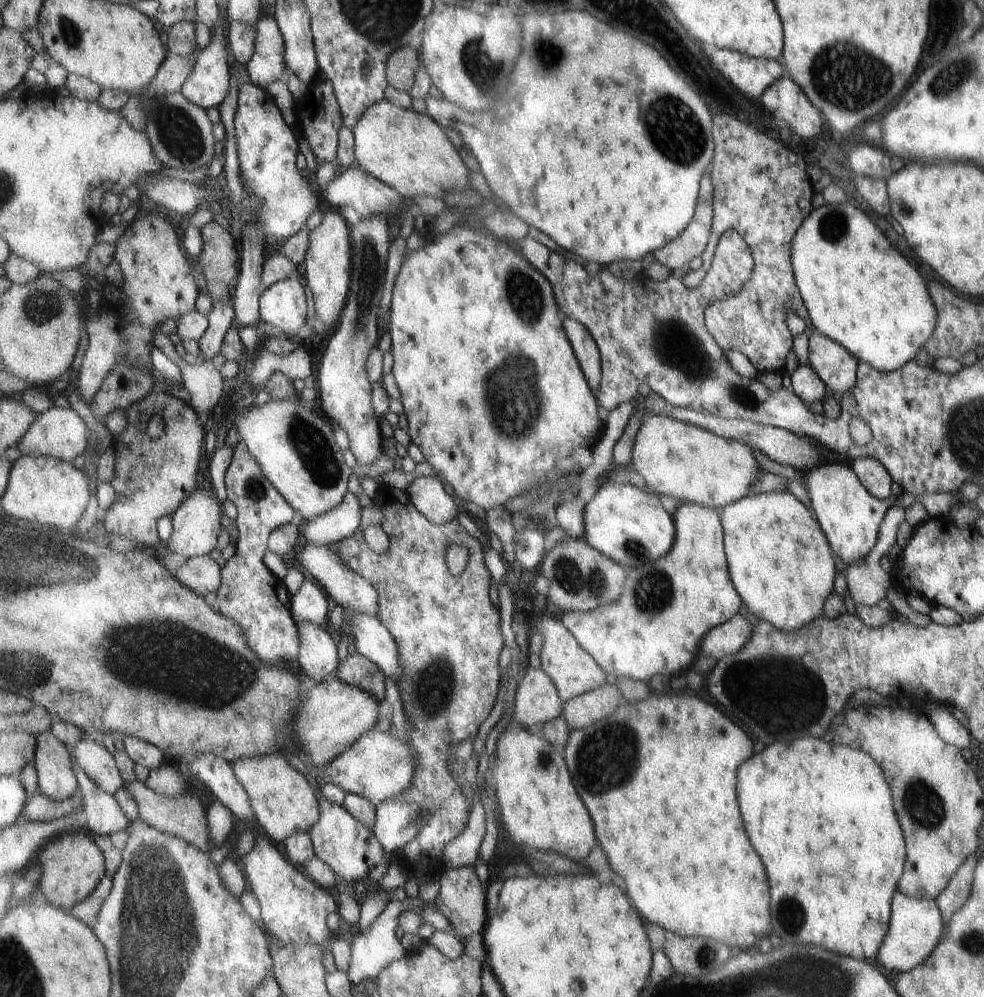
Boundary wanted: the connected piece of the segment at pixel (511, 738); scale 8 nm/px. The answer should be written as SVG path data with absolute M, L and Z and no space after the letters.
M511 722L498 740L497 766L494 769L496 780L495 802L500 817L507 830L514 836L518 845L542 851L561 853L574 860L586 860L594 852L597 838L594 818L589 807L578 793L564 751L560 750L540 734L532 734L526 726Z

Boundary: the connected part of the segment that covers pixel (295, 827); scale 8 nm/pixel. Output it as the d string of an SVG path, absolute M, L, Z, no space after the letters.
M275 753L266 757L246 758L232 764L250 796L258 823L274 842L283 846L288 838L300 831L310 832L320 821L321 804L314 788L284 755Z

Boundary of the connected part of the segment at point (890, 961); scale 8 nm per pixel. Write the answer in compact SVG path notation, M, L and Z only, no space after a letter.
M894 892L888 931L874 961L884 968L906 973L926 961L944 934L944 922L935 900L915 900Z

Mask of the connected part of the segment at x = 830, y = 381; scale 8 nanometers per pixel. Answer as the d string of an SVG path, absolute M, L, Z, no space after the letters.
M814 331L809 337L810 367L834 393L846 393L857 384L858 360L840 344Z

